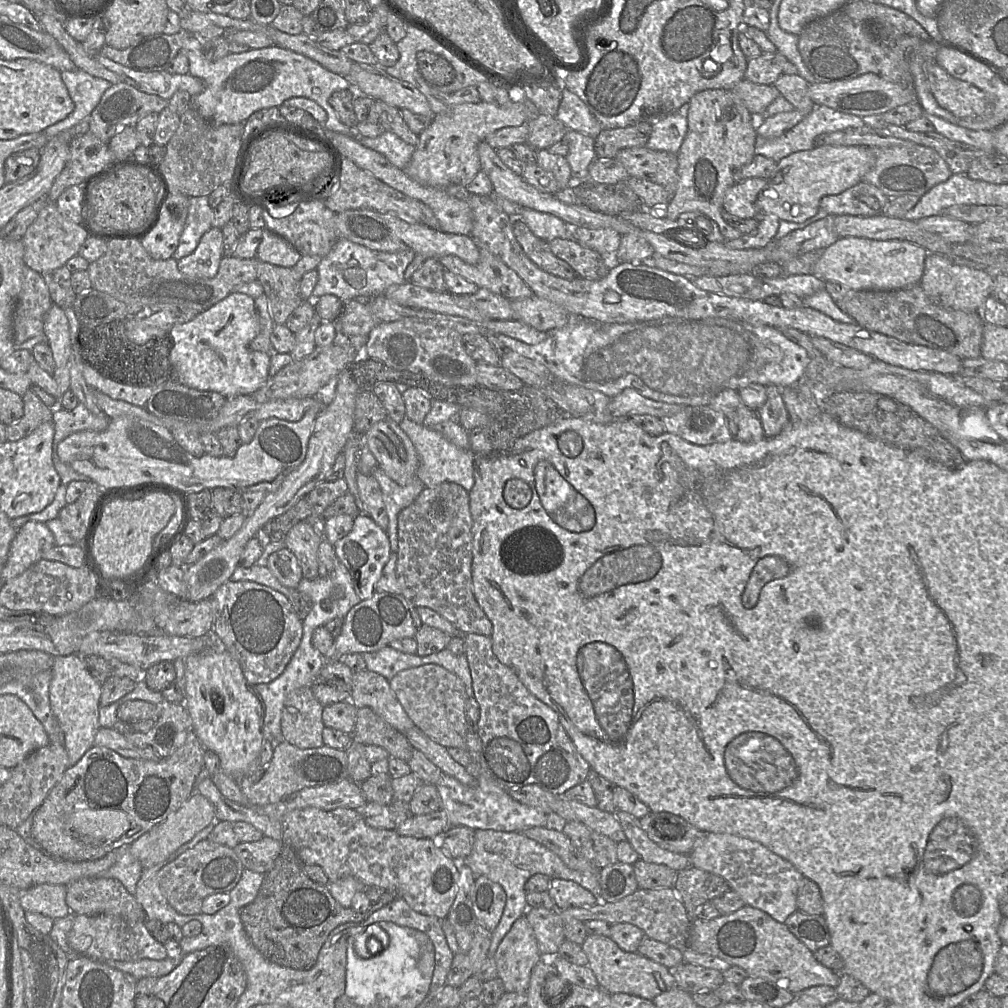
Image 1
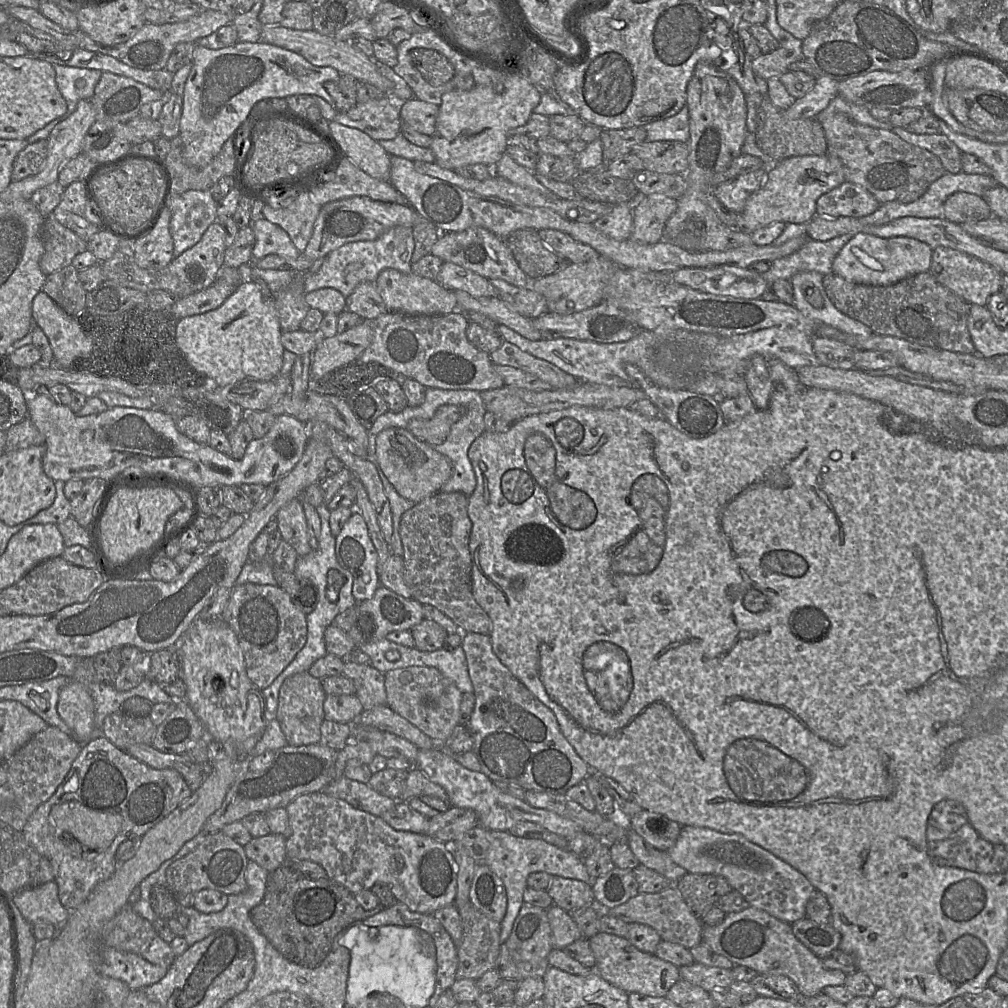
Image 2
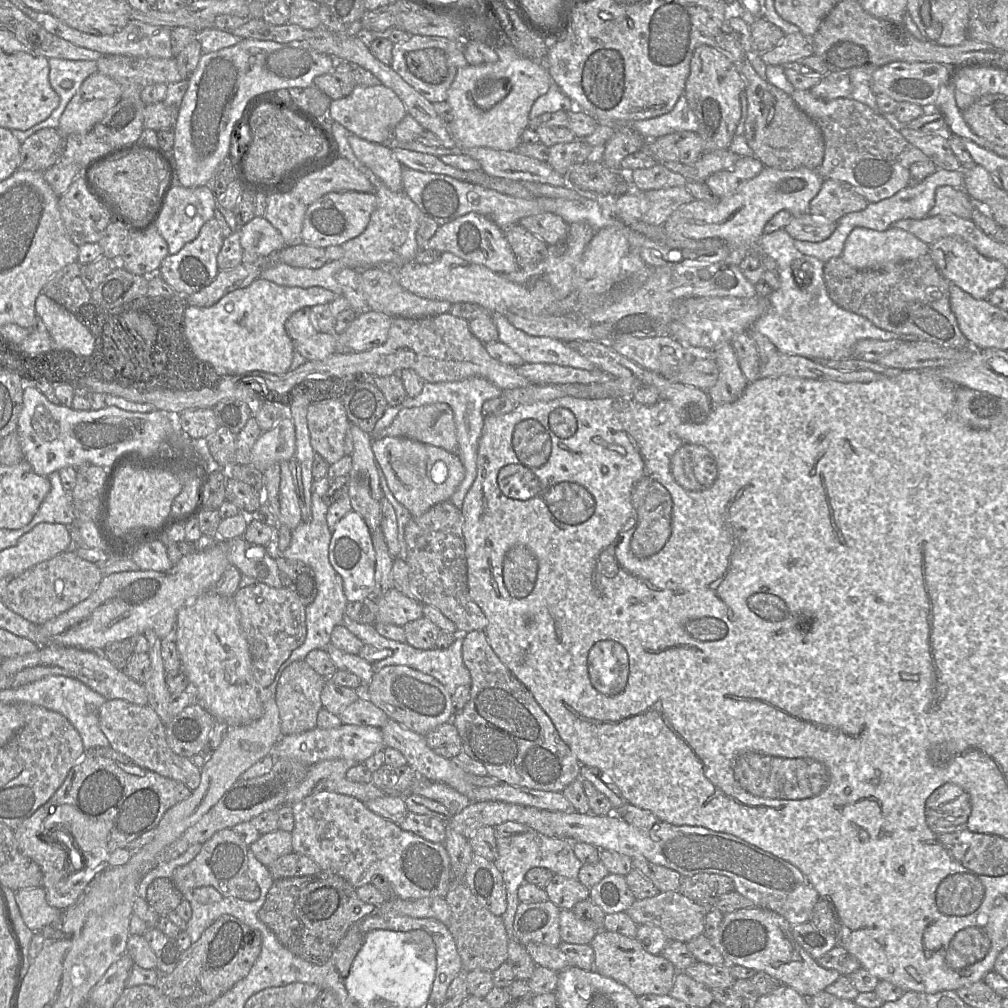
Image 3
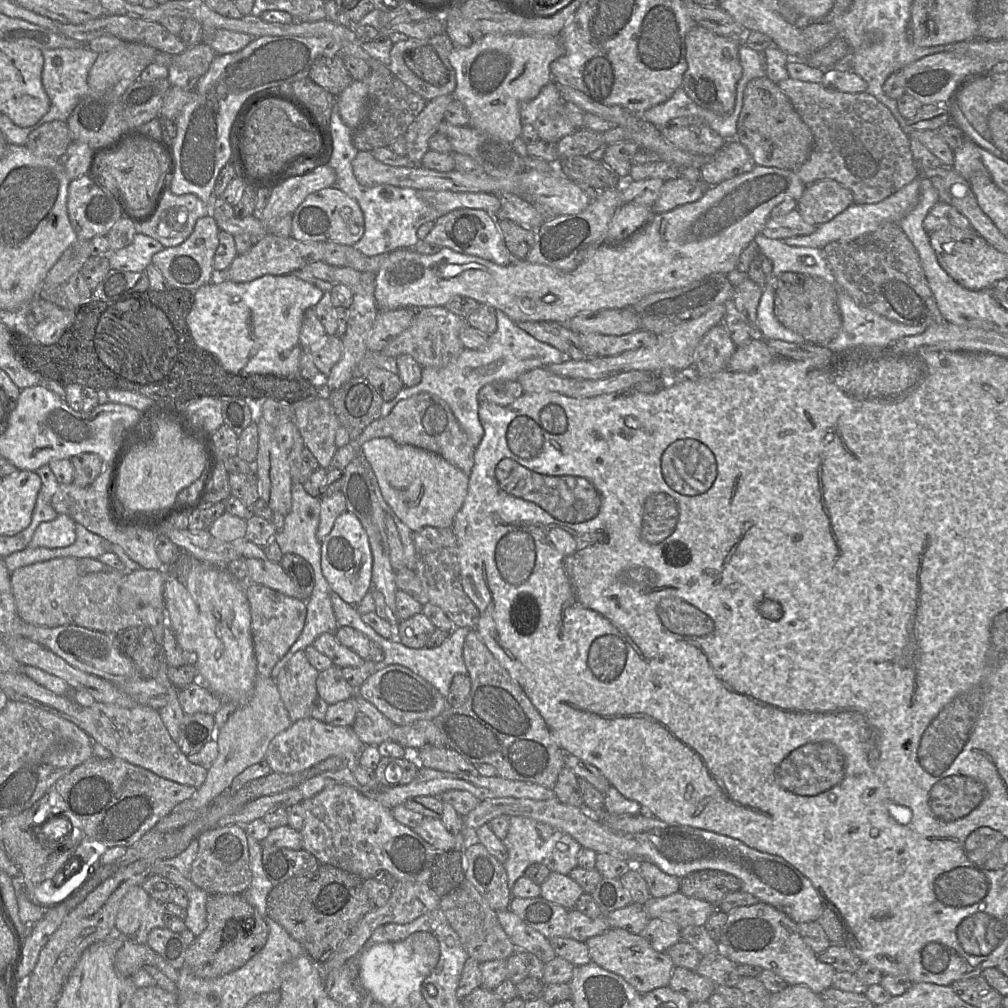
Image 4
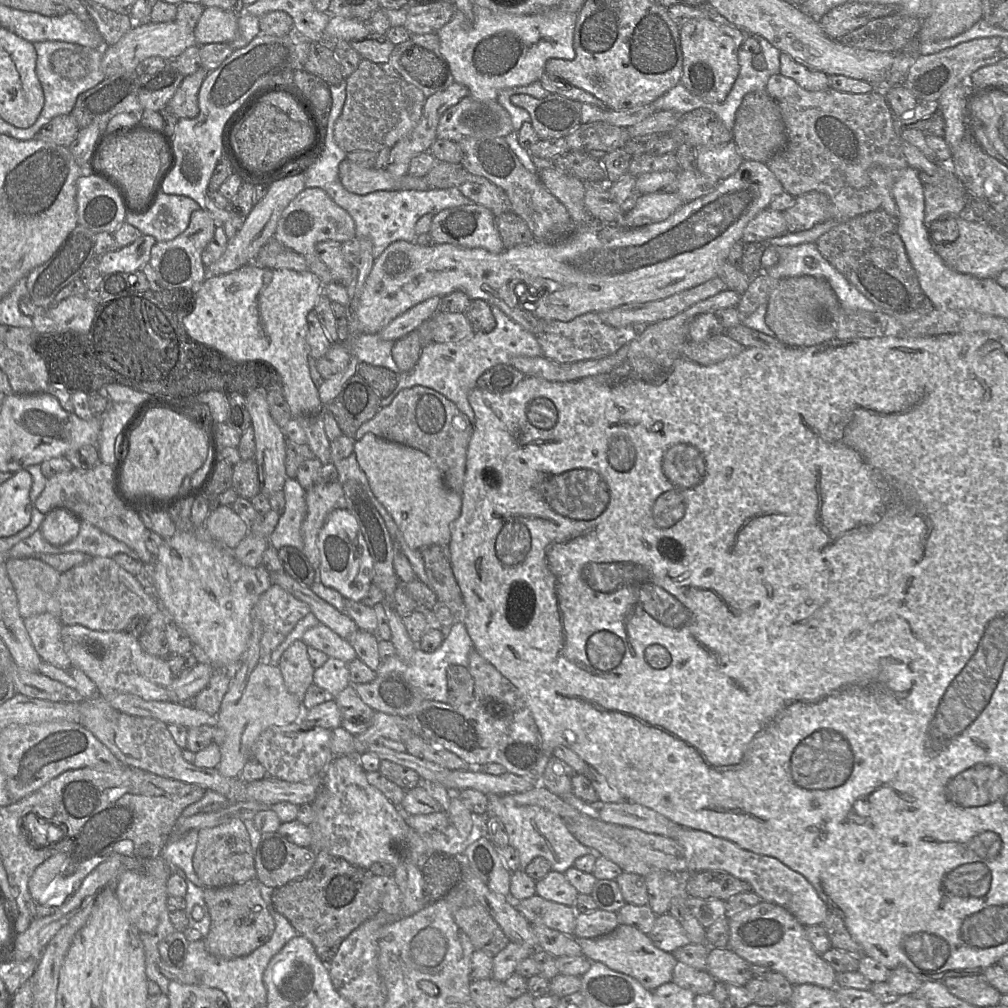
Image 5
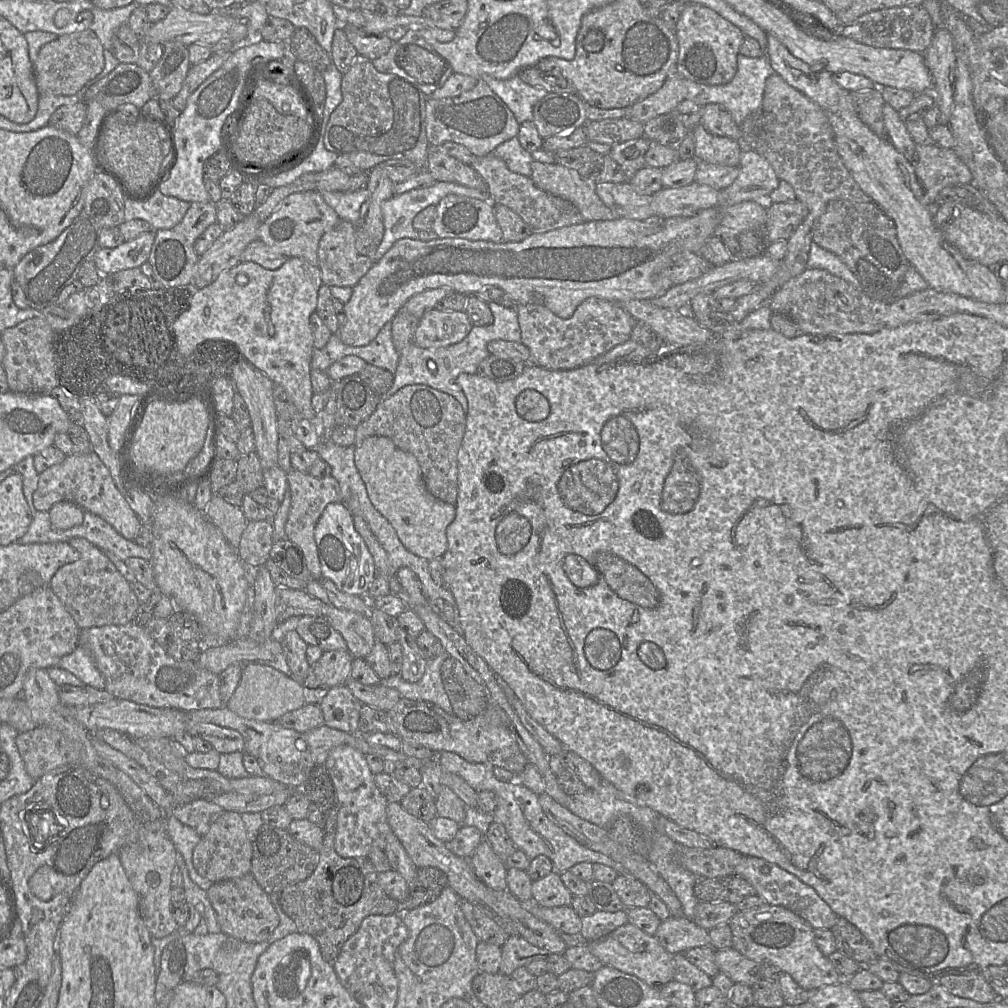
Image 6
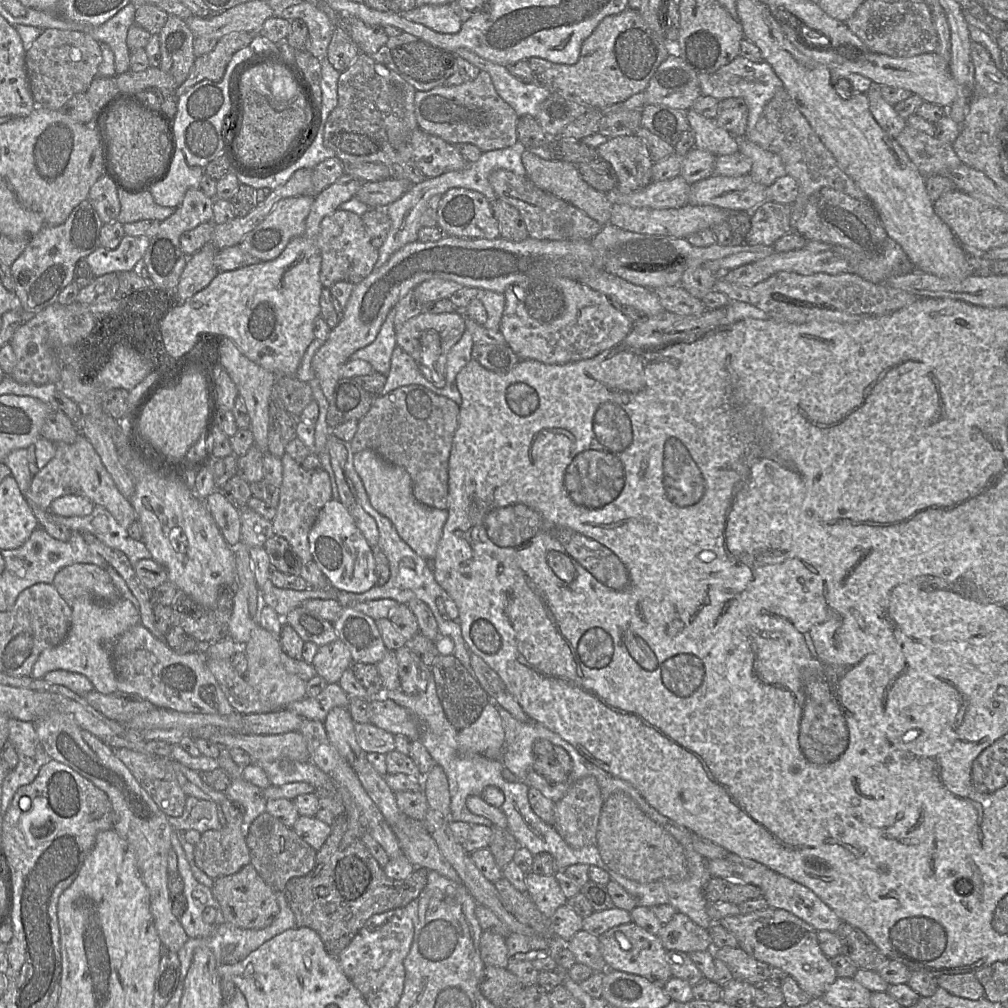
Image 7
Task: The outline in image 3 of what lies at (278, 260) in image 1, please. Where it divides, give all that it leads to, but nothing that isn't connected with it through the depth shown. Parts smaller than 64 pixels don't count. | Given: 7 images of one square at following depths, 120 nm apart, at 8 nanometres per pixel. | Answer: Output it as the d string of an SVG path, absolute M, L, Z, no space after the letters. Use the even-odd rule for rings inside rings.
M255 216L239 231L242 248L259 256L275 255L287 246L281 233L265 217Z

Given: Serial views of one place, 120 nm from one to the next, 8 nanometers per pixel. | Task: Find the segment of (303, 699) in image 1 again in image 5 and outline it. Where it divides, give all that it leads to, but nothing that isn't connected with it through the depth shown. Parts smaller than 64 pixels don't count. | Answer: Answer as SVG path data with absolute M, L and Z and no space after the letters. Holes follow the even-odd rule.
M302 640L294 641L281 655L280 669L289 693L303 702L306 691L314 683L314 671L307 646Z

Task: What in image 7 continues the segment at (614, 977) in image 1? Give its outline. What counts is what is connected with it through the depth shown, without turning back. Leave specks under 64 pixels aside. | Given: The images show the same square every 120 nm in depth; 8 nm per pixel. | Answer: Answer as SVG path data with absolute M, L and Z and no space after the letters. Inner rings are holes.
M634 922L613 927L599 935L598 939L606 969L637 974L659 986L664 986L673 976L667 950L660 938Z

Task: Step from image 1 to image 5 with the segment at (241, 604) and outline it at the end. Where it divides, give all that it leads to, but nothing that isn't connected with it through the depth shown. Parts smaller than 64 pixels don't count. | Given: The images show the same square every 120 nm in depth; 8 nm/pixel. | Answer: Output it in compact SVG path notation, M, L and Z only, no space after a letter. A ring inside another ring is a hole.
M272 584L254 605L263 633L260 641L260 663L270 663L272 652L285 640L298 621L310 613L309 606L282 587Z

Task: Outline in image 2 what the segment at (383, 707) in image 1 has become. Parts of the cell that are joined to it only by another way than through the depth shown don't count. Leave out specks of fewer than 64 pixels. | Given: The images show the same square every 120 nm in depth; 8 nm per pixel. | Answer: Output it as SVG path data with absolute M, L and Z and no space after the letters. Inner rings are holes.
M344 659L342 674L352 680L355 686L355 695L364 710L375 706L386 705L385 674L371 664L358 664Z

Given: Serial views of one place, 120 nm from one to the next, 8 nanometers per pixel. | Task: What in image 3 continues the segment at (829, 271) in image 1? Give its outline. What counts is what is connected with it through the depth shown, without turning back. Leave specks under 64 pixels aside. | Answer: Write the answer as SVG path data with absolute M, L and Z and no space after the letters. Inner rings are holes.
M890 227L885 231L868 228L854 228L845 241L842 259L851 267L860 270L890 269L900 262L916 259L929 253L930 246L912 233Z

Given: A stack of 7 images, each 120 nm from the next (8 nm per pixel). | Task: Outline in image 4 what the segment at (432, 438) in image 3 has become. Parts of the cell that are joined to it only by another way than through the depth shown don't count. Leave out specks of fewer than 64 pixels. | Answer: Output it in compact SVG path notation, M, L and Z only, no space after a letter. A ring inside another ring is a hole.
M421 392L399 401L389 415L372 422L352 442L359 449L364 442L383 437L389 437L399 444L412 445L438 454L468 476L472 471L475 448L449 405L434 394Z

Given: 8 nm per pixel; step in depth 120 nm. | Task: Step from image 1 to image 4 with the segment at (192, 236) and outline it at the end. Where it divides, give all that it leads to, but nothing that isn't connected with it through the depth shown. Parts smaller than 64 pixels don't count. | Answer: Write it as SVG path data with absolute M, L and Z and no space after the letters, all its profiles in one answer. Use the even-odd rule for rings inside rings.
M169 189L162 199L154 217L146 223L138 224L137 232L158 240L165 248L178 246L193 232L196 221L210 214L210 209L198 196L188 193L175 195Z

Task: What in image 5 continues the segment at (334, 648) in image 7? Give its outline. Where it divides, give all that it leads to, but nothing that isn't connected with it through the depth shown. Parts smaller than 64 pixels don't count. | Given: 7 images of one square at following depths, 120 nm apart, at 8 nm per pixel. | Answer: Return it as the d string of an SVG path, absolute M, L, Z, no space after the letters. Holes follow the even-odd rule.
M329 657L323 666L314 671L314 684L325 690L331 698L350 685L347 663Z

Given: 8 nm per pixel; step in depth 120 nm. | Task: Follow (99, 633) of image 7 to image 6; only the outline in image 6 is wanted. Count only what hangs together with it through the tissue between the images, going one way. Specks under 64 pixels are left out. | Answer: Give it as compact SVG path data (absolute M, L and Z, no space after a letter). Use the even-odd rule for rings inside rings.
M81 646L62 657L54 667L71 672L87 686L99 690L105 689L105 679L96 667L93 657Z

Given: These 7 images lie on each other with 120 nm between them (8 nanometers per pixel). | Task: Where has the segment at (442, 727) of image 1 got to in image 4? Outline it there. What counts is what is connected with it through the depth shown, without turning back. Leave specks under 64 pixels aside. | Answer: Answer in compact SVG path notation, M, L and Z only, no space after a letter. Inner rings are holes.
M393 664L378 672L372 672L357 689L357 695L376 707L395 725L408 725L418 720L433 720L446 707L446 698L410 669Z

